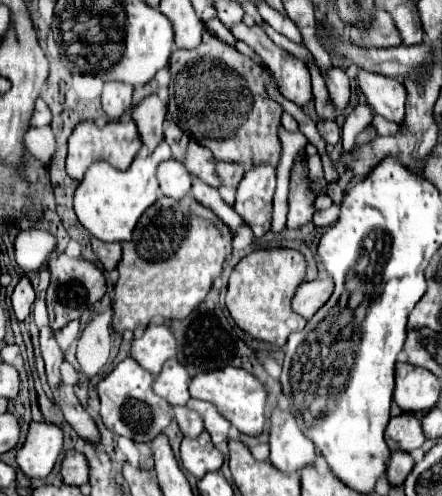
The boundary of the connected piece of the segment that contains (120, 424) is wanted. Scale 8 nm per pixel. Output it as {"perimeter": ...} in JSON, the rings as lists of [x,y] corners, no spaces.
{"perimeter":[[[132,357],[120,361],[116,369],[98,383],[100,415],[104,425],[110,431],[128,437],[132,441],[152,441],[154,437],[164,433],[164,429],[172,421],[172,411],[168,401],[164,401],[154,393],[152,383],[154,377],[146,369],[142,369]]]}

